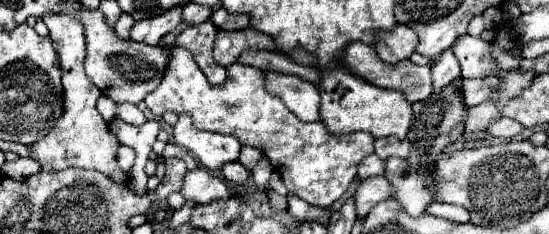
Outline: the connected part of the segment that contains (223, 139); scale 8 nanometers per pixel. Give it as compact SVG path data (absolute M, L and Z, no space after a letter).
M180 114L177 124L173 127L176 144L193 152L193 156L209 170L221 168L225 162L233 162L239 156L239 140L231 134L219 132L197 131L191 118Z

